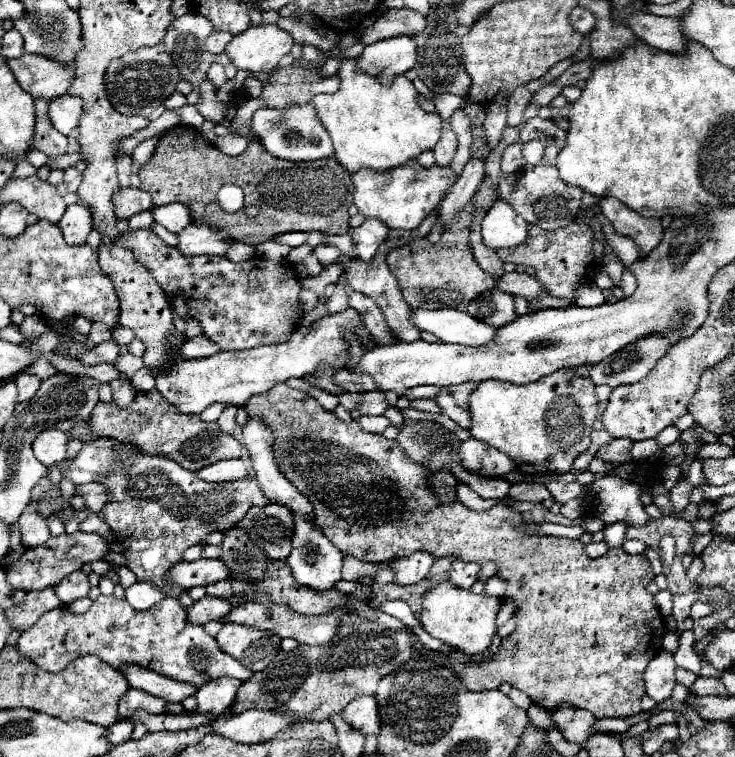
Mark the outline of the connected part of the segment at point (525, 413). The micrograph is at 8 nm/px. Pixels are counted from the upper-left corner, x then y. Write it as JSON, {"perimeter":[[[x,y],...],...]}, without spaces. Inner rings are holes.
{"perimeter":[[[561,368],[549,376],[543,376],[537,382],[529,384],[509,384],[501,380],[479,382],[469,398],[471,412],[471,432],[473,438],[497,448],[511,456],[519,470],[523,472],[567,472],[577,454],[589,448],[591,428],[597,418],[597,398],[595,384],[587,376],[577,376],[575,368]]]}

